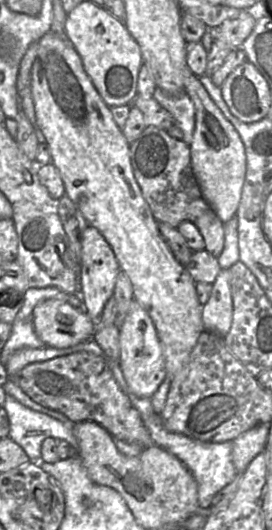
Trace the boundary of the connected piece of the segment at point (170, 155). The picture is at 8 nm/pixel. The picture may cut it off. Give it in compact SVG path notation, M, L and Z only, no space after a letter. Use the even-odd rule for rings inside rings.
M147 126L139 137L130 143L129 153L135 180L156 221L176 229L182 221L192 222L204 239L205 251L209 252L213 257L218 258L224 248L224 223L201 195L199 185L191 167L189 145L182 140L171 137L165 130L154 126Z

